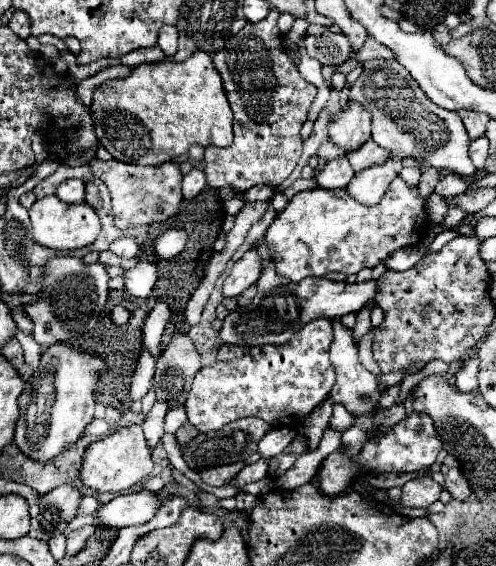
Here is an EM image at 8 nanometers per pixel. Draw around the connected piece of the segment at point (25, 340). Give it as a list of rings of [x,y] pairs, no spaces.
[[[18,331],[18,335],[16,335],[16,339],[20,341],[20,345],[22,345],[22,349],[24,349],[24,357],[26,357],[26,363],[30,365],[30,367],[38,367],[38,361],[40,361],[40,355],[44,353],[44,349],[40,349],[38,347],[38,343],[30,337],[30,335],[26,335],[26,333],[22,333],[22,331]]]

